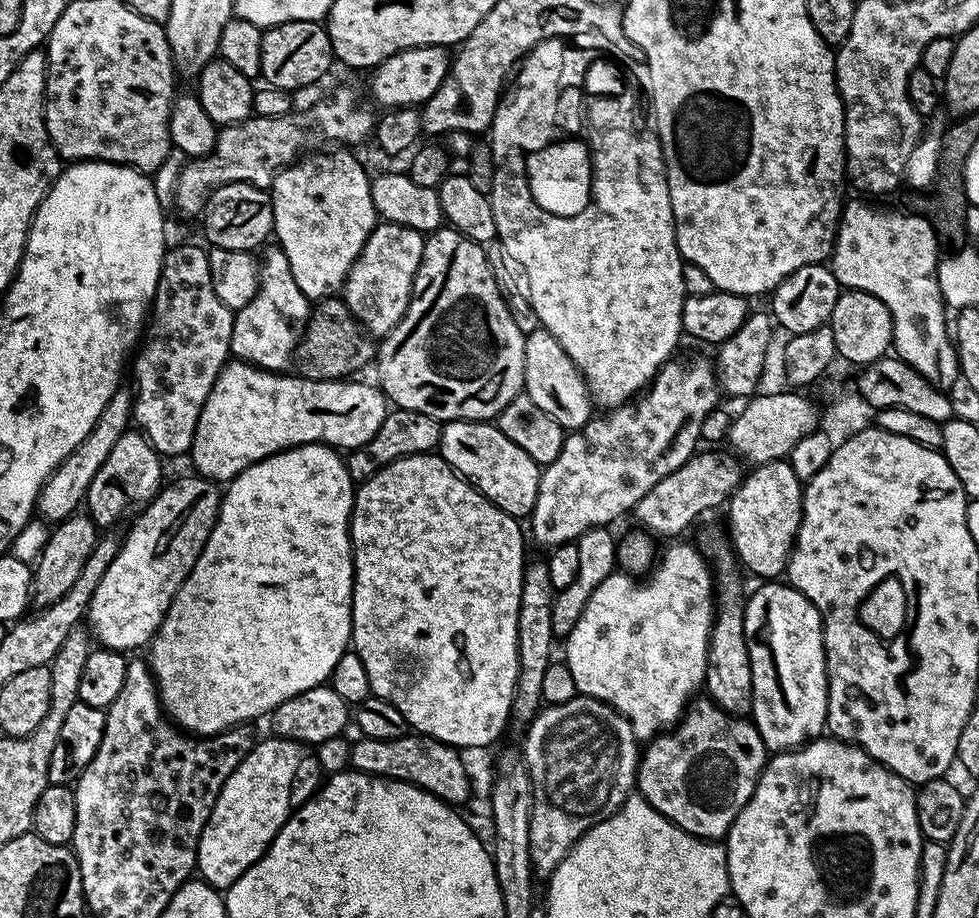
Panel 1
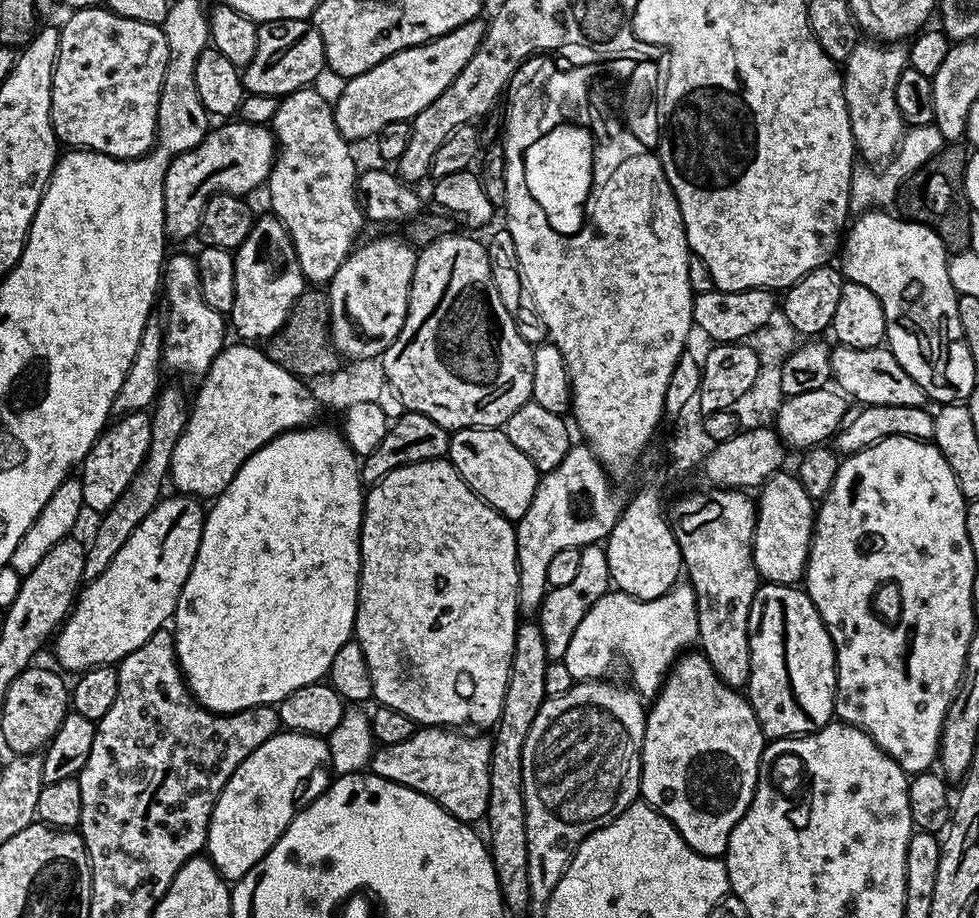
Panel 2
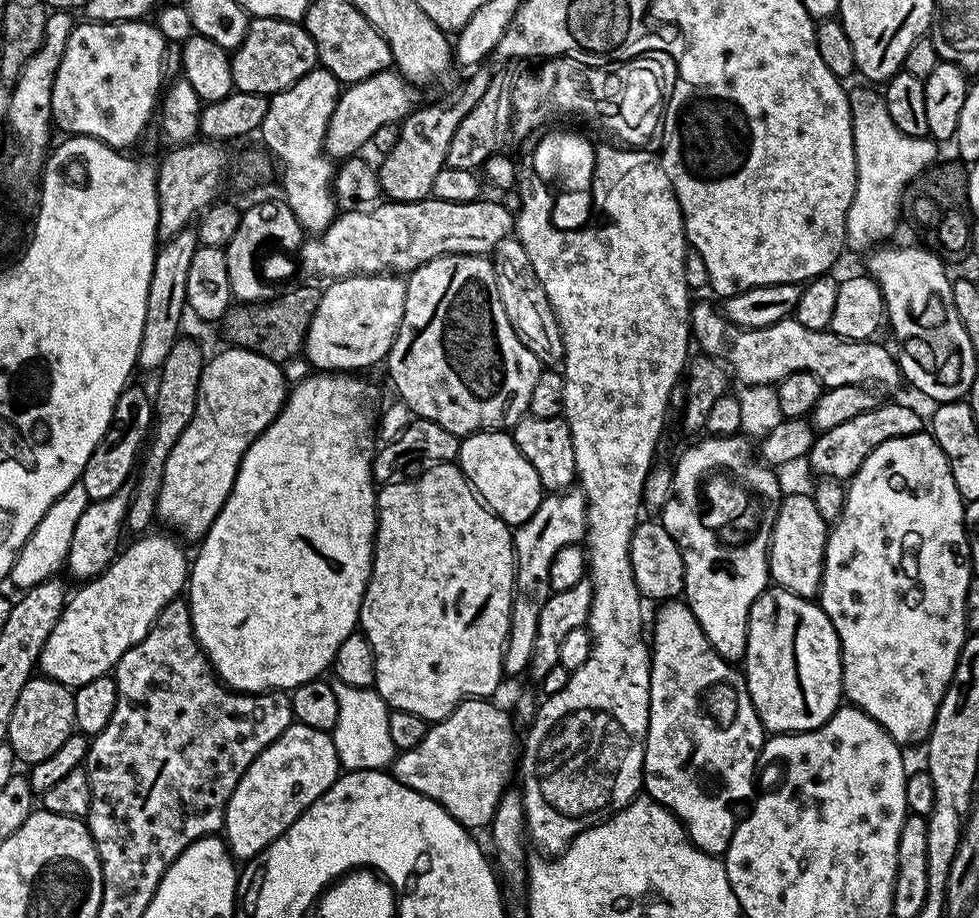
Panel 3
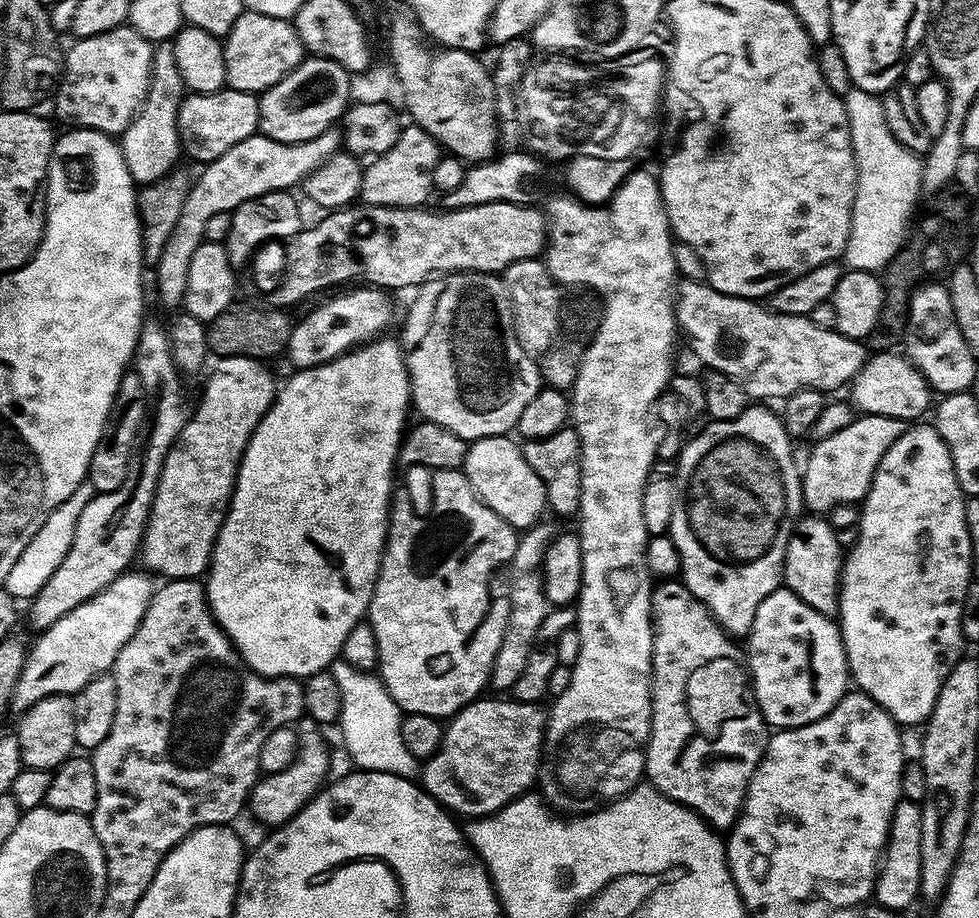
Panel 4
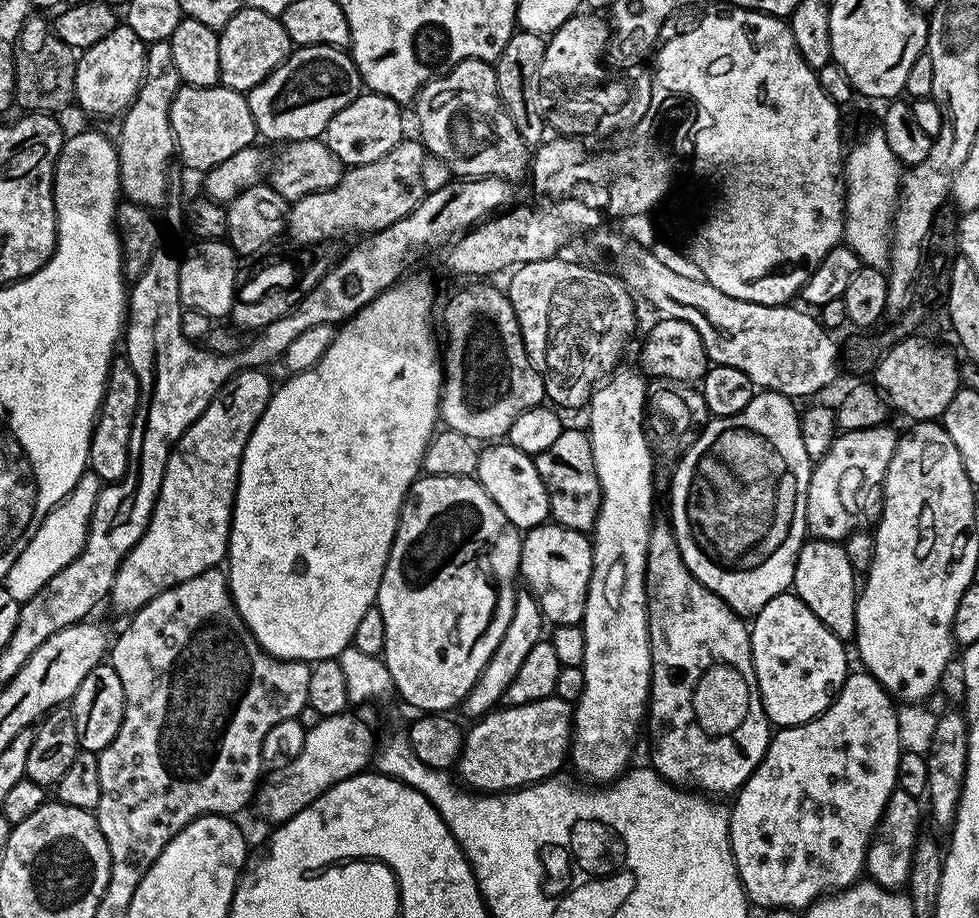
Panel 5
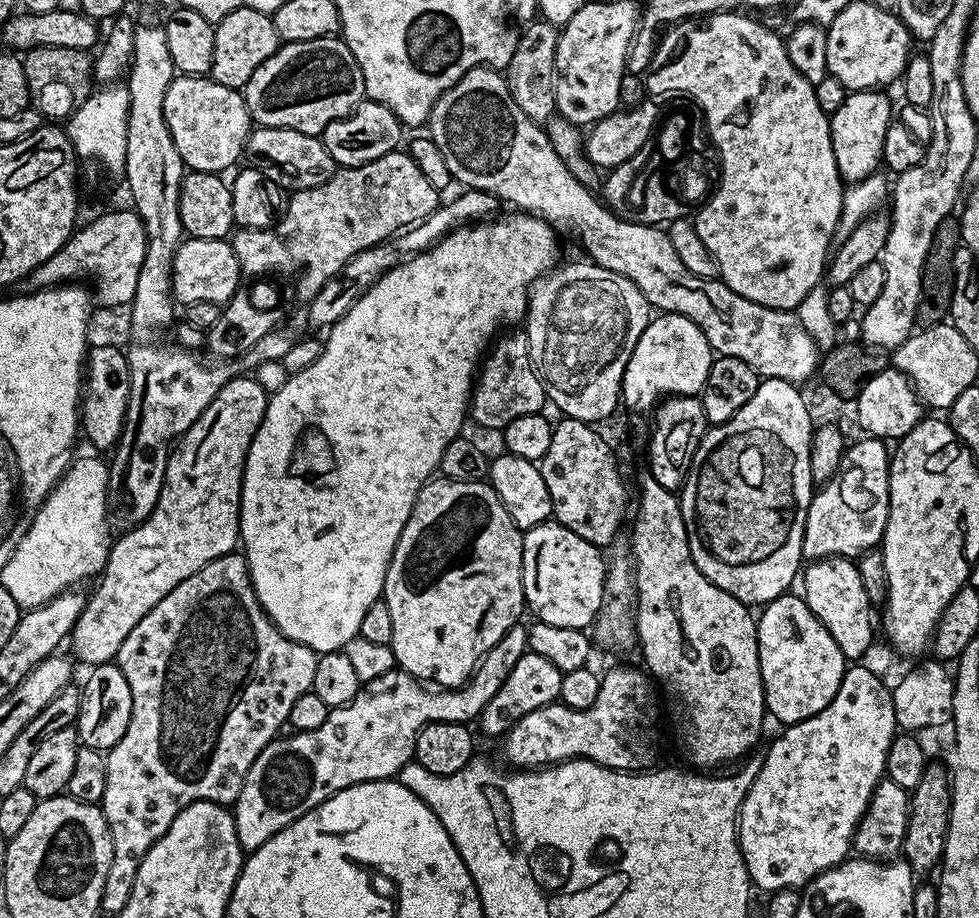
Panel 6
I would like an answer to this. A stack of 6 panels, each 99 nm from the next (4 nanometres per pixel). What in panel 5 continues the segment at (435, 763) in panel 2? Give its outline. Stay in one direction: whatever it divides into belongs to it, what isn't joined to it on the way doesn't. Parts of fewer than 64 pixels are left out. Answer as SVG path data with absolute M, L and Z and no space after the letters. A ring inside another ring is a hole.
M556 695L547 696L538 702L525 704L509 704L497 707L479 717L476 724L464 734L464 745L460 751L460 759L456 761L455 771L460 772L459 779L471 791L481 794L495 794L510 792L517 788L527 788L529 784L538 784L557 775L560 767L565 767L570 756L572 742L572 714L574 708L569 701L558 698Z

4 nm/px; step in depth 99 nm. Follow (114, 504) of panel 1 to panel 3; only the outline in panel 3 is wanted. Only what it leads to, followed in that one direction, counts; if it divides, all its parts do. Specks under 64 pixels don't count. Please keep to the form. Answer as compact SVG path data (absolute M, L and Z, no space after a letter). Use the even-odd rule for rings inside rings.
M129 386L122 390L118 402L114 406L114 414L106 434L98 442L94 454L90 454L90 462L86 462L84 473L79 483L86 486L89 501L105 500L118 494L125 487L124 483L133 475L138 464L138 457L145 447L152 427L154 400L144 388Z

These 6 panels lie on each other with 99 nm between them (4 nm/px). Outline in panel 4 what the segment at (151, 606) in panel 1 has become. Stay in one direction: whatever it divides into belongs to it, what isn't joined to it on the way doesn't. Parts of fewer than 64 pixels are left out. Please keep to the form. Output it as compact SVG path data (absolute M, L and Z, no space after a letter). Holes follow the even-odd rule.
M129 570L124 572L106 590L94 594L92 600L74 606L70 614L58 618L54 626L43 629L36 645L27 649L24 657L24 669L20 671L18 682L14 686L11 711L23 714L47 696L67 696L82 690L97 674L111 669L118 658L122 646L130 642L134 630L138 630L140 619L146 614L148 603L154 591L153 577L147 571Z

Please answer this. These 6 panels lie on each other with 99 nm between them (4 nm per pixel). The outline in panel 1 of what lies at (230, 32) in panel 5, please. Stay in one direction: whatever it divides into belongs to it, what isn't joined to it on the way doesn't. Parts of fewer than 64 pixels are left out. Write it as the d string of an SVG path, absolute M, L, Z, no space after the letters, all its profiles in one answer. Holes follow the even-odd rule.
M295 20L285 24L275 24L267 29L262 38L262 66L260 76L265 85L283 88L295 93L295 88L308 88L316 84L334 65L332 43L328 29L318 20Z

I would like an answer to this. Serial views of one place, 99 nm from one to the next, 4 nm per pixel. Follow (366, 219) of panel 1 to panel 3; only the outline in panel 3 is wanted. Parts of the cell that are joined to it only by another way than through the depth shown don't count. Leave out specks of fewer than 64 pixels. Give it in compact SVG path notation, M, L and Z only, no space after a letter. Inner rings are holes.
M315 67L298 82L291 84L286 90L277 92L268 102L268 113L260 123L259 139L264 139L263 147L284 167L284 203L294 210L294 218L298 218L300 227L308 234L321 234L333 222L338 215L336 197L332 195L332 178L334 164L324 152L324 136L327 134L327 123L334 113L335 104L339 102L342 93L342 85L322 67Z

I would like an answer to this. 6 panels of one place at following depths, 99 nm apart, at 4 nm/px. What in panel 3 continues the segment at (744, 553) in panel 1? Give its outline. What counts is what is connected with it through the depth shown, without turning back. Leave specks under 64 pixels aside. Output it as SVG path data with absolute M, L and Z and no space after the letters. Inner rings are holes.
M796 492L793 496L785 495L780 501L780 509L772 531L772 545L768 551L768 575L771 583L777 588L784 588L805 598L812 598L820 591L820 579L824 573L824 555L830 525L818 514L818 506L814 506L811 495Z

